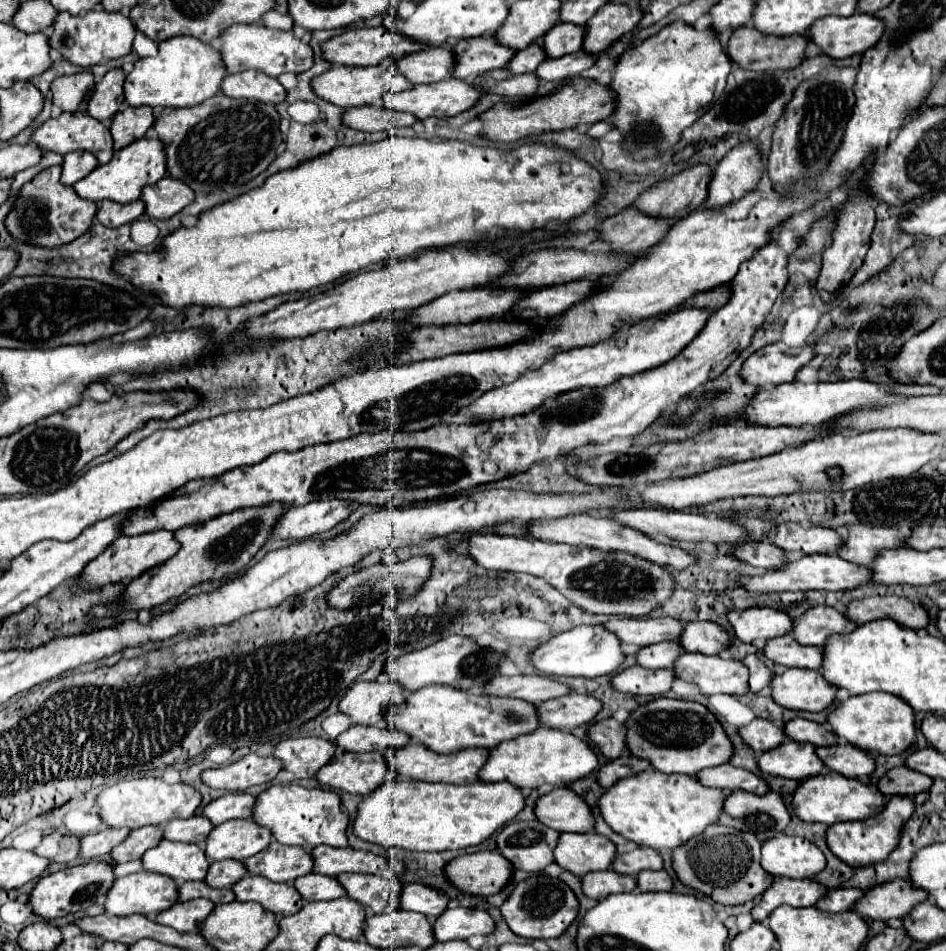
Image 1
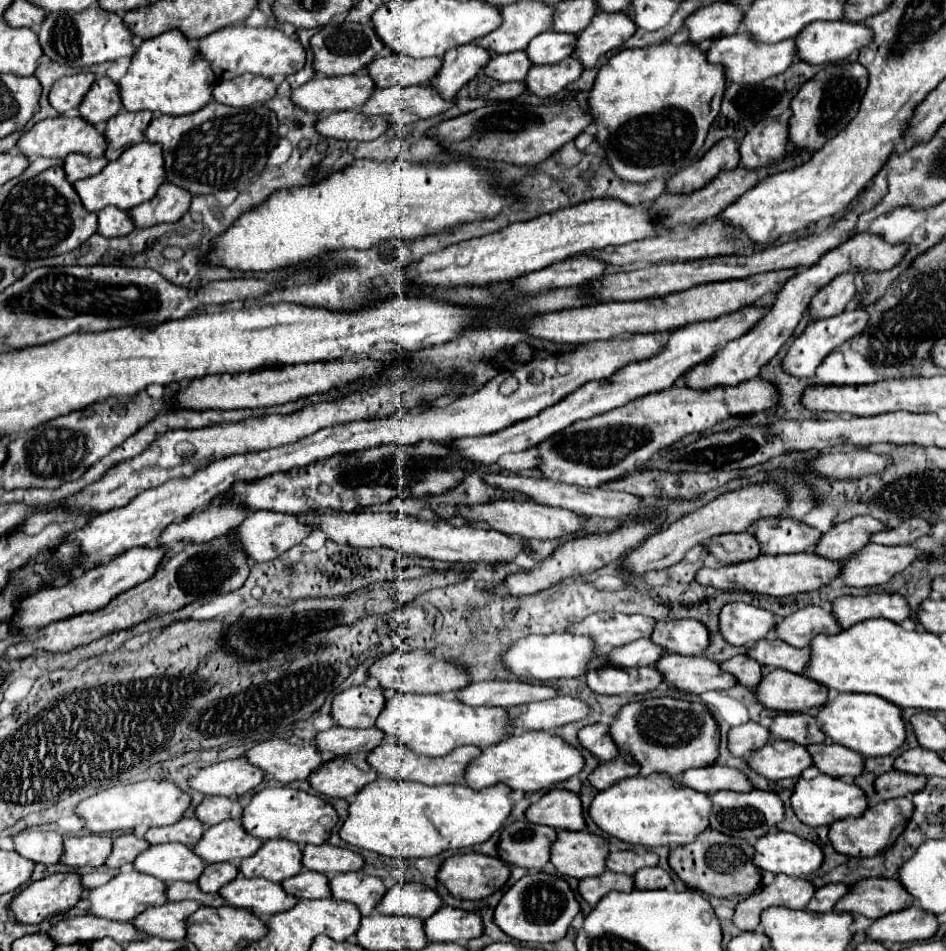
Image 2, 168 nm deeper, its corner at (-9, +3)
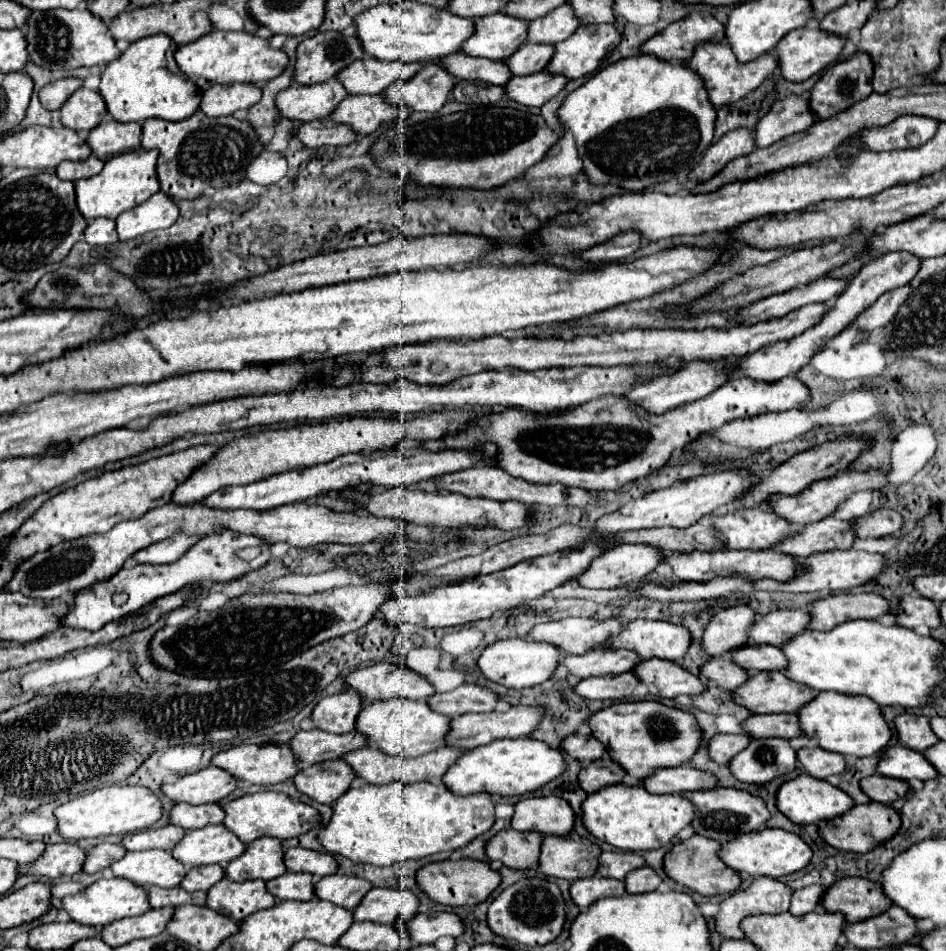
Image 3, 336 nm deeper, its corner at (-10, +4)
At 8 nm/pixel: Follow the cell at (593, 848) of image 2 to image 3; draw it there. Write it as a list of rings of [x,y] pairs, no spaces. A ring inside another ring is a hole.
[[[570,832],[566,836],[544,836],[538,866],[546,878],[564,878],[568,882],[574,882],[578,878],[590,878],[596,874],[598,856],[600,848],[586,838],[580,838],[576,832]]]

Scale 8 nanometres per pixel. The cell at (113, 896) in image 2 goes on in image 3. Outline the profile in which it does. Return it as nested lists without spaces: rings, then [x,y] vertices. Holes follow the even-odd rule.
[[[100,878],[82,892],[74,896],[64,896],[62,898],[62,910],[68,912],[70,920],[84,924],[84,926],[104,926],[114,920],[126,918],[126,916],[140,916],[148,910],[148,894],[144,888],[132,884],[130,880],[120,880],[120,878]]]

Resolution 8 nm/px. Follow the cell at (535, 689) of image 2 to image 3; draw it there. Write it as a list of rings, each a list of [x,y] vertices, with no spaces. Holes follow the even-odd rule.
[[[462,684],[452,692],[432,694],[430,698],[426,698],[426,704],[430,704],[434,712],[442,712],[444,716],[452,718],[466,712],[492,712],[496,700],[496,694],[486,686]]]

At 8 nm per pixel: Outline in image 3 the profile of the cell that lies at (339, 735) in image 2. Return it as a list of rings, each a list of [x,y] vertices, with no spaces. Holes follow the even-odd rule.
[[[324,730],[298,732],[290,742],[296,760],[306,764],[318,764],[324,760],[336,760],[346,752],[366,746],[366,738],[358,732],[348,734],[328,734]]]

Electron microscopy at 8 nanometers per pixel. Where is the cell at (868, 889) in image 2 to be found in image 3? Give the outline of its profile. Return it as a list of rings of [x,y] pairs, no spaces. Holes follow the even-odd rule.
[[[842,878],[838,880],[836,884],[832,884],[832,888],[828,888],[820,900],[820,906],[828,912],[842,912],[846,922],[860,922],[860,920],[866,920],[866,918],[872,918],[872,916],[878,916],[882,912],[886,912],[892,902],[884,896],[882,892],[882,886],[878,882],[870,882],[866,878]]]

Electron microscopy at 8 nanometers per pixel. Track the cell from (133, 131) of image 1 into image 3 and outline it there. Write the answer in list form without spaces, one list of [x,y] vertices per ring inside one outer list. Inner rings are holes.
[[[104,120],[100,126],[90,130],[86,144],[100,160],[110,160],[122,152],[140,148],[140,124],[120,124],[116,120]]]

